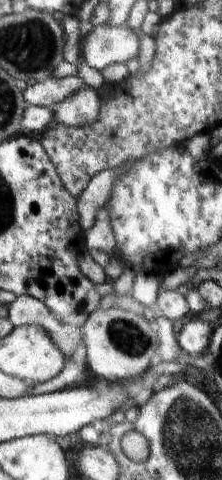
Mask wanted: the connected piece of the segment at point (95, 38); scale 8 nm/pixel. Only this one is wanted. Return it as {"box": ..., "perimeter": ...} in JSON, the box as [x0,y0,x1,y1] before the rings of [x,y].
{"box":[80,23,141,71],"perimeter":[[[126,23],[113,27],[113,25],[99,25],[93,27],[92,31],[82,36],[80,40],[80,62],[89,64],[89,67],[103,71],[105,67],[113,65],[113,63],[126,63],[133,57],[141,54],[141,41],[139,35],[135,33]]]}

